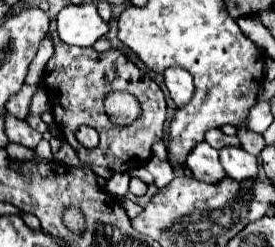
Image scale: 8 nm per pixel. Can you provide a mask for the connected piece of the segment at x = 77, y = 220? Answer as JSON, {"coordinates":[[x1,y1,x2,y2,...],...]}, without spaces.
{"coordinates":[[69,209,69,211,63,215,63,221,67,223,67,227,69,227,71,231,83,231,85,221,83,221,81,211,77,211,77,209]]}

